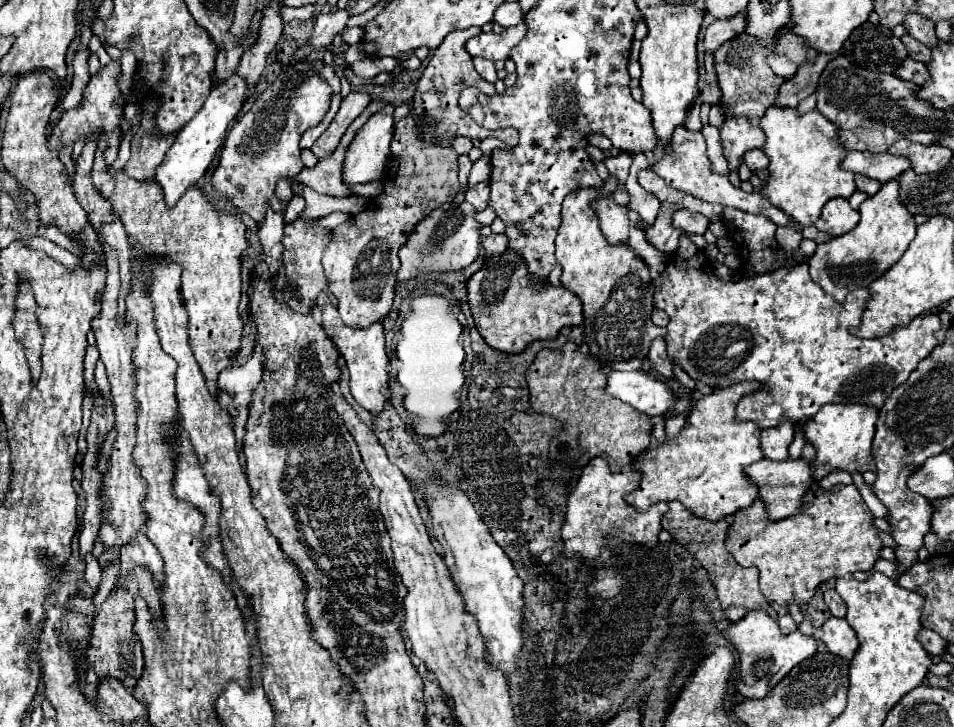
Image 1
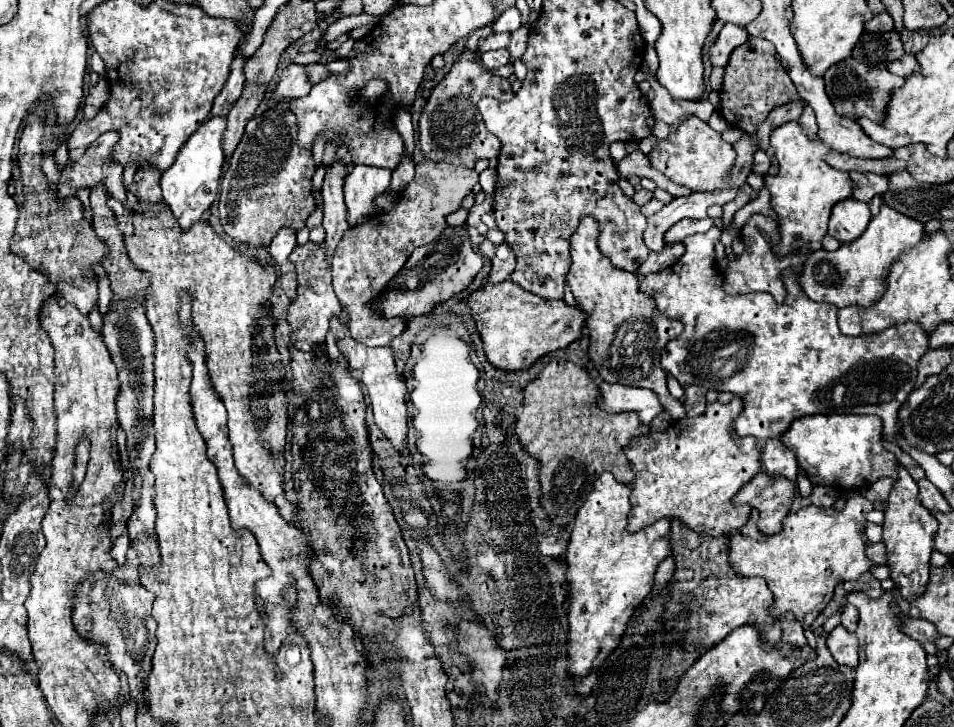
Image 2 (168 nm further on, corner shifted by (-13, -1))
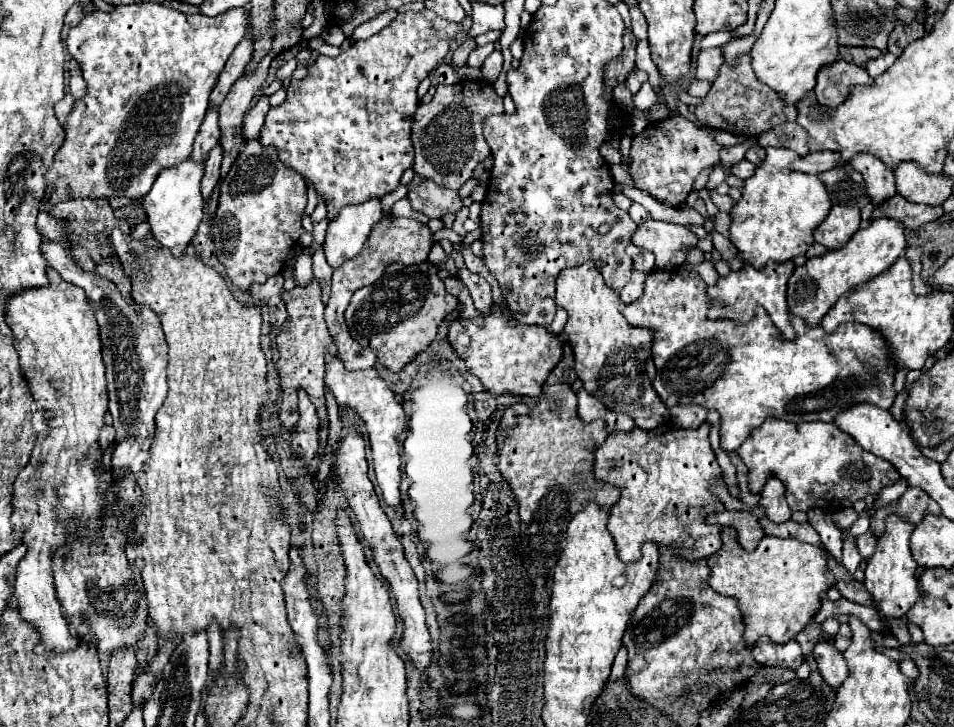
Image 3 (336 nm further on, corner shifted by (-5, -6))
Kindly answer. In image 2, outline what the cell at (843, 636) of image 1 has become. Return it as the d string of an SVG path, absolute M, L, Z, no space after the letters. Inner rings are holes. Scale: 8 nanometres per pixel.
M837 626L827 636L827 646L839 664L847 664L851 668L857 666L857 662L859 662L859 638L853 632L845 630L845 626Z

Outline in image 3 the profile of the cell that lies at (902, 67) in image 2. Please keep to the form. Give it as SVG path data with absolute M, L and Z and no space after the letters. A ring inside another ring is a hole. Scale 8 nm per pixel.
M883 53L881 57L877 57L877 59L873 59L873 61L869 61L869 63L865 63L865 71L871 75L871 77L877 77L877 75L881 75L881 73L885 73L891 65L893 65L893 61L895 61L897 57L893 55L893 53Z

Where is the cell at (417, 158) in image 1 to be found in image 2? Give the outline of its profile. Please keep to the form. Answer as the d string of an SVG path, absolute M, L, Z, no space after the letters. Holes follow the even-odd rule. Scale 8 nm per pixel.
M423 158L415 164L415 178L399 196L403 202L397 202L391 212L375 214L375 220L353 226L343 234L331 258L331 272L335 294L349 312L347 326L355 340L365 346L387 346L405 330L405 318L377 318L377 314L369 310L369 302L385 294L387 284L405 266L417 246L439 238L447 226L445 216L461 208L463 198L471 194L477 180L477 170Z

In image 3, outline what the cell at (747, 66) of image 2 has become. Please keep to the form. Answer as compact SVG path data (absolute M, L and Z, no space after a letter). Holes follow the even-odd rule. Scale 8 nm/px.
M743 55L737 67L729 67L727 63L723 63L721 75L711 85L711 89L703 97L701 105L697 105L695 117L713 129L723 129L723 131L729 131L735 135L745 135L745 137L757 137L759 133L763 133L771 127L777 127L787 121L795 121L797 105L781 101L775 91L771 91L767 85L759 83L751 69L749 55Z

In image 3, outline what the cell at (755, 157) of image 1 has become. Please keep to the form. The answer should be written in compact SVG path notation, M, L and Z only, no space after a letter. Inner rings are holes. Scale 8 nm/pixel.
M743 159L741 163L737 163L737 165L731 167L731 175L739 177L739 179L749 179L753 173L755 173L755 165L749 163L747 159Z

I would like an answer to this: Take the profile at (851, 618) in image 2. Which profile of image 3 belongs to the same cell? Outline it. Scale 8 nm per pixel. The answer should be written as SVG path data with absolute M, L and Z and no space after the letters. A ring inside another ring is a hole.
M841 625L839 633L835 635L835 649L839 653L845 653L845 649L849 647L849 643L851 643L851 629L849 629L849 625Z

